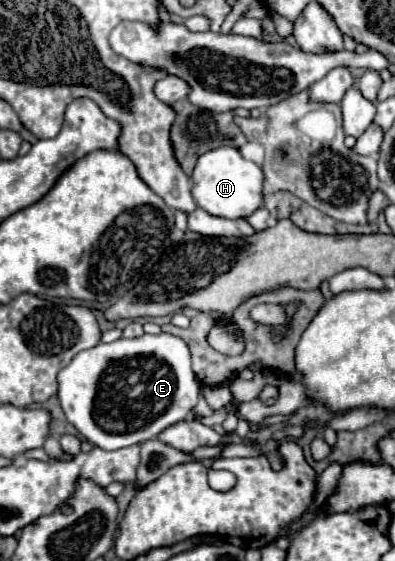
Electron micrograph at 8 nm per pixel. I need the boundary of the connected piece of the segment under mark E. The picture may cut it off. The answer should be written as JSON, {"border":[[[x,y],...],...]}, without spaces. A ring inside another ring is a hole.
{"border":[[[142,334],[138,338],[118,338],[110,344],[98,344],[82,350],[58,374],[58,398],[66,418],[104,450],[120,450],[158,436],[164,428],[184,420],[198,402],[200,384],[190,366],[190,352],[182,338],[172,334]]]}

